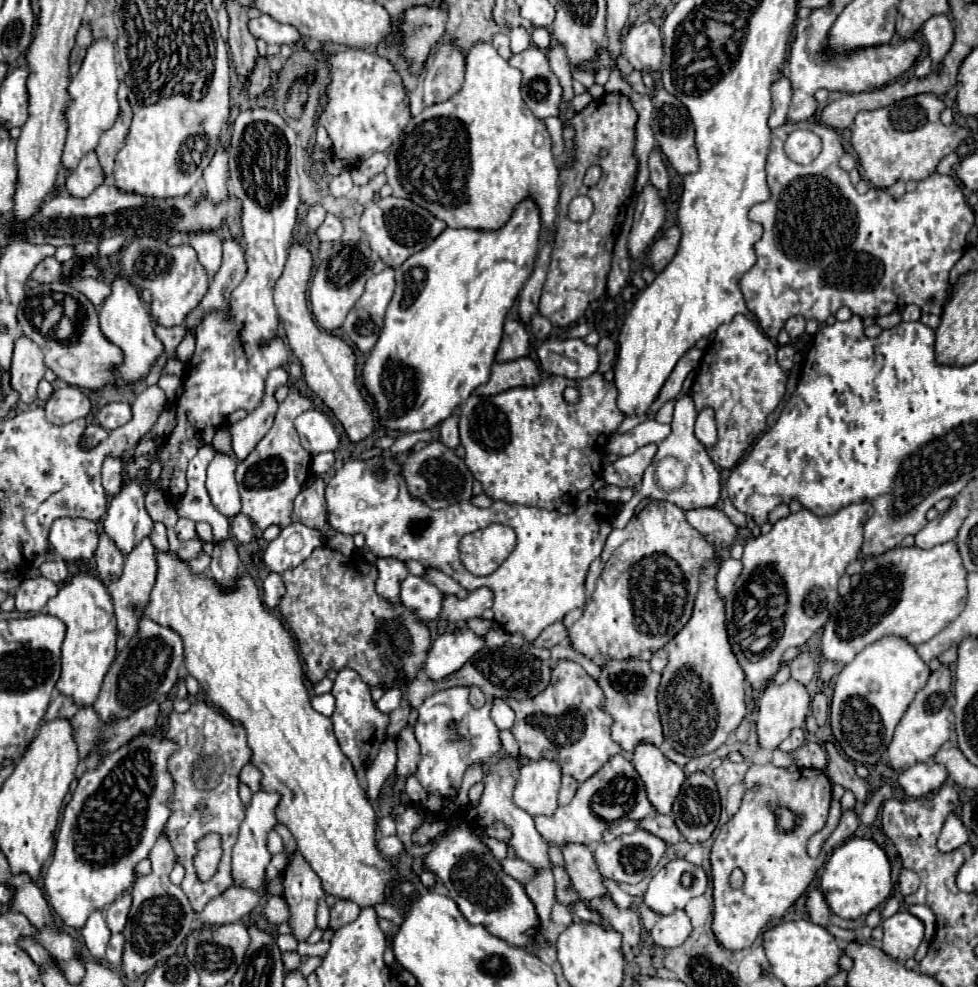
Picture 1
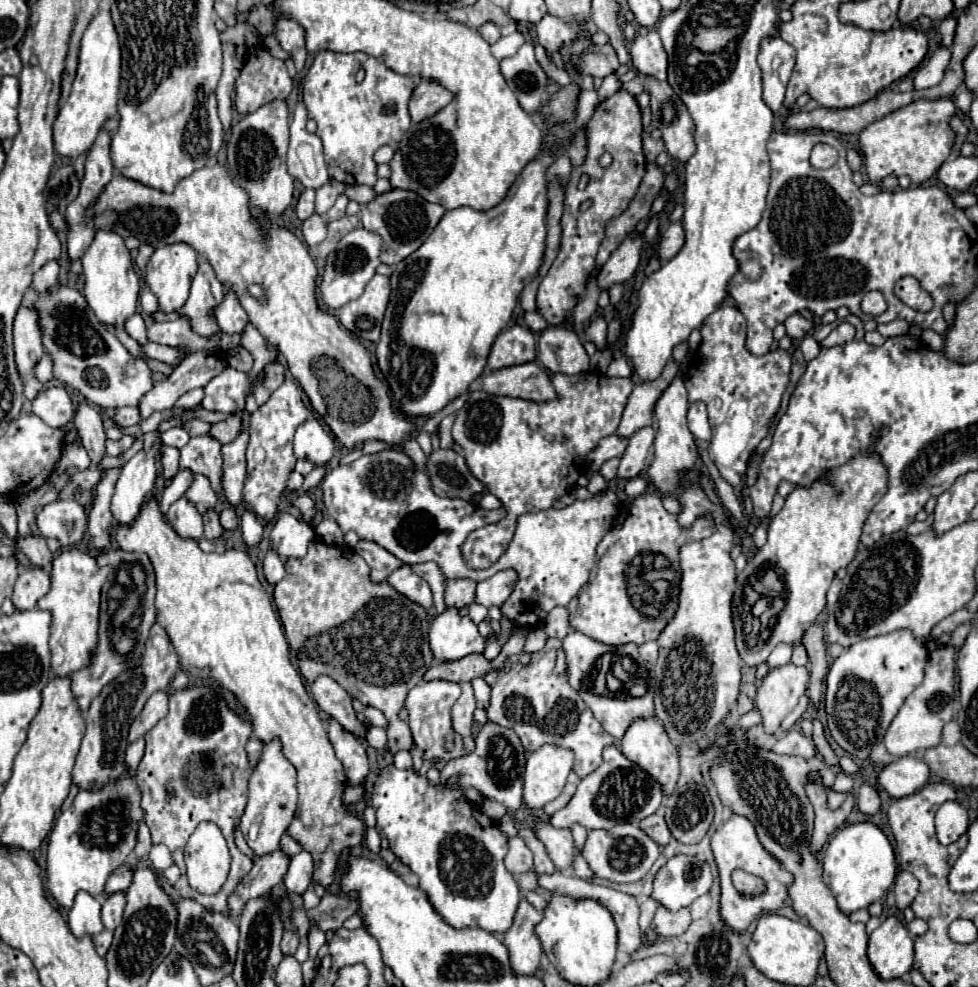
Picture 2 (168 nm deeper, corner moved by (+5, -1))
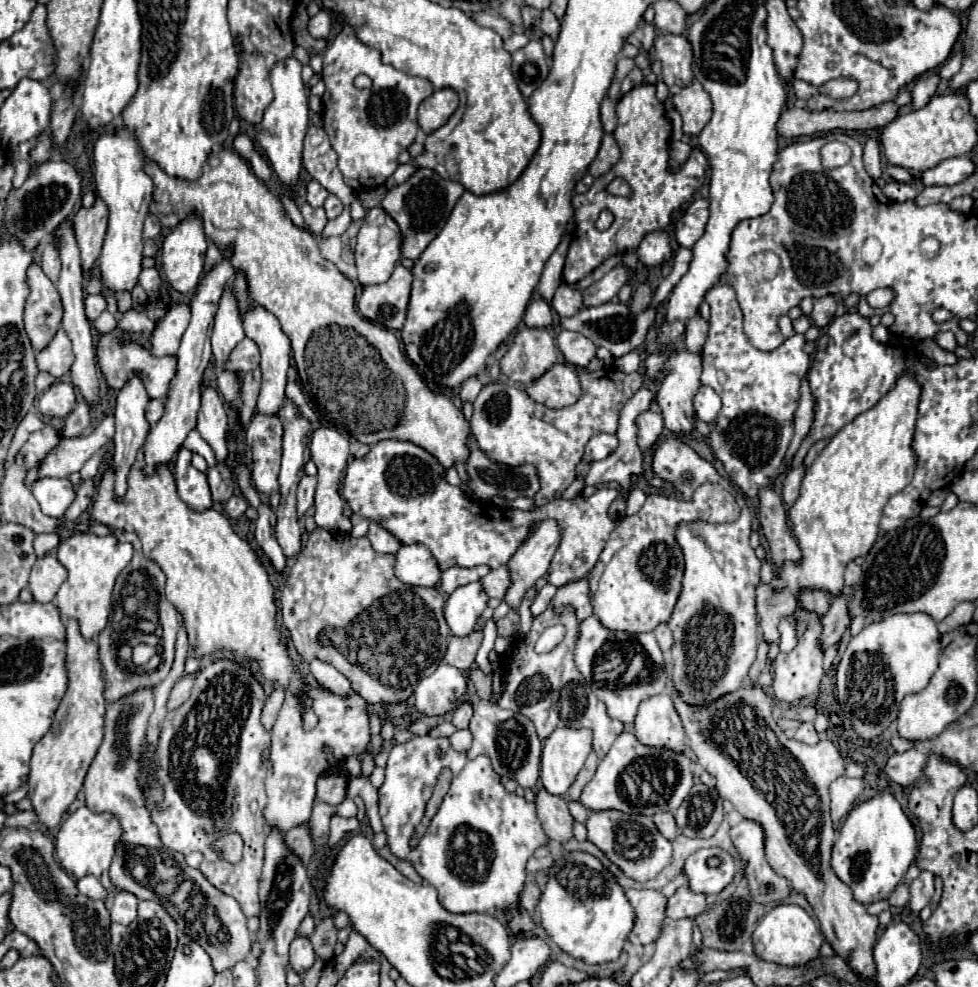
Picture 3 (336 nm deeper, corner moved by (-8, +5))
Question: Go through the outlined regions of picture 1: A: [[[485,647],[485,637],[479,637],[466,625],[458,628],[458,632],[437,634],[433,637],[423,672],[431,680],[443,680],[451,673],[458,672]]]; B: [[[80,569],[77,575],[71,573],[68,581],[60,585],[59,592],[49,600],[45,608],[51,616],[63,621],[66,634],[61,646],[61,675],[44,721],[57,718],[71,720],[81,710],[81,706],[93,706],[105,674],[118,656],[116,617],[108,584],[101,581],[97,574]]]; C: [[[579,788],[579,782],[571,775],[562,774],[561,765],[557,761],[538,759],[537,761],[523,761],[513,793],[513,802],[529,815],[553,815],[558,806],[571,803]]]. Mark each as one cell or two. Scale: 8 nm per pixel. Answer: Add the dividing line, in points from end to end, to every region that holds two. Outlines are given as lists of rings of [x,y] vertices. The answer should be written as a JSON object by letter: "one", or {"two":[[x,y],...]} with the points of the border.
{"A":"one","B":{"two":[[56,691],[70,696],[80,706]]},"C":{"two":[[562,774],[557,794],[558,805]]}}

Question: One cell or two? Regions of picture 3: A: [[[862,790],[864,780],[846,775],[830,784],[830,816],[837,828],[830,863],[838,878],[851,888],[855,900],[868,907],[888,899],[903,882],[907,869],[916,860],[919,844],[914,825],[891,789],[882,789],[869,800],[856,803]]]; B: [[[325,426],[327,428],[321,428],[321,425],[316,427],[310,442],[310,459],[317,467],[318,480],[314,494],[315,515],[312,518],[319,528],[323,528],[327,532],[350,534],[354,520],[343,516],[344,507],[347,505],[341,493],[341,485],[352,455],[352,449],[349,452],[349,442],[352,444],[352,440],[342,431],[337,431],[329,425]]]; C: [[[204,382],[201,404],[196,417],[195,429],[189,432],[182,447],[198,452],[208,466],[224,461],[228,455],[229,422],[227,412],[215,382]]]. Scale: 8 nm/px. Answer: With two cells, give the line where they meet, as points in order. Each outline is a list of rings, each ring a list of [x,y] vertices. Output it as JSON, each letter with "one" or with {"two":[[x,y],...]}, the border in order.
{"A":{"two":[[856,803],[846,813],[837,828]]},"B":"one","C":{"two":[[195,428],[200,437],[212,449],[216,460]]}}

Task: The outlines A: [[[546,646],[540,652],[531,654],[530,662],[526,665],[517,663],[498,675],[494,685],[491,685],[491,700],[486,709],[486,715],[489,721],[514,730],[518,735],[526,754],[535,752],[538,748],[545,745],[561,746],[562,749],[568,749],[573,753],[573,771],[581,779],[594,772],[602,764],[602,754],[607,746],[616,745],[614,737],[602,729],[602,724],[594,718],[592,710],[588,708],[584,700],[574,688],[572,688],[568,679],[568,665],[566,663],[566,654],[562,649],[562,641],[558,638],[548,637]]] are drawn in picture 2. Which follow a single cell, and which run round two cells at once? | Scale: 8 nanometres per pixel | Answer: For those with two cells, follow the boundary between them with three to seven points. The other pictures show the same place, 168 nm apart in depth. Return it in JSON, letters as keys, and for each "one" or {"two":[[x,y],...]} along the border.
{"A":"one"}

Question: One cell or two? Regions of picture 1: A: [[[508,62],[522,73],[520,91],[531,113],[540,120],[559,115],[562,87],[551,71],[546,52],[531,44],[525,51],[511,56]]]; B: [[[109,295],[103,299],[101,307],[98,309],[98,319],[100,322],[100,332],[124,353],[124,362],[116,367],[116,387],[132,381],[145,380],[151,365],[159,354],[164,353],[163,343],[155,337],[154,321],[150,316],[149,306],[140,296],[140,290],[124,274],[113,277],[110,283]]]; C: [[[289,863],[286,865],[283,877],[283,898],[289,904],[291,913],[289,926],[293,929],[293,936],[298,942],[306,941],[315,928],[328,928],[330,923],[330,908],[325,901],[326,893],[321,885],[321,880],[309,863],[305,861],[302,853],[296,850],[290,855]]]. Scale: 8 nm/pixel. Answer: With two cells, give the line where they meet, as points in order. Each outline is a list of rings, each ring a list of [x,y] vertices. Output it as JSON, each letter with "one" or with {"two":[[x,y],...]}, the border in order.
{"A":"one","B":"one","C":{"two":[[324,898],[321,897],[316,902],[316,927]]}}

